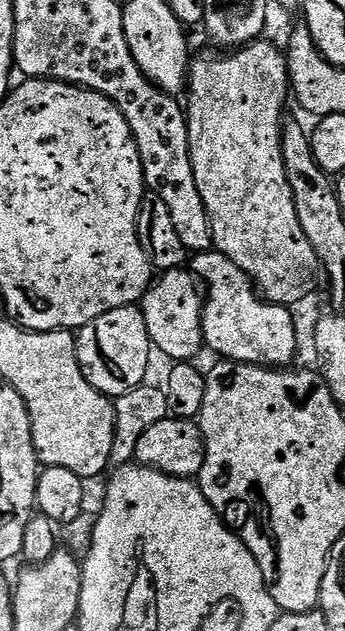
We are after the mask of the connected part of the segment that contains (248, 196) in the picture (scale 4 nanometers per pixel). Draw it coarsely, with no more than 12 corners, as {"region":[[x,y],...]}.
{"region":[[287,59],[190,63],[211,244],[276,306],[321,274],[285,176]]}

